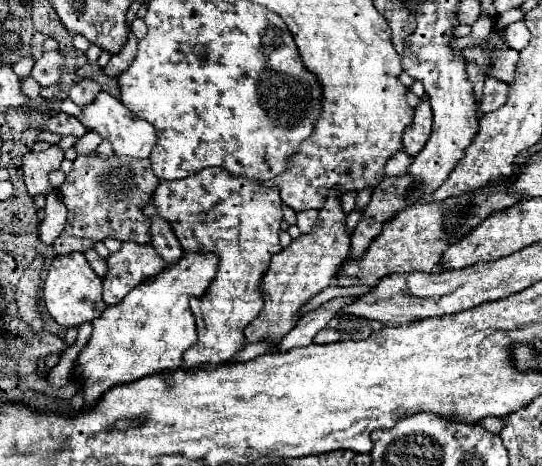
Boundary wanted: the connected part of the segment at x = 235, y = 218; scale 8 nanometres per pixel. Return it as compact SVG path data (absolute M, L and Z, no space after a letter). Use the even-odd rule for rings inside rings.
M209 167L202 169L196 175L190 175L182 181L160 181L154 203L146 205L144 209L146 217L160 215L170 221L180 245L184 251L214 251L220 255L220 265L214 281L210 283L206 295L202 299L192 299L190 309L196 317L196 329L198 329L198 341L190 349L186 349L184 367L196 367L202 363L226 363L230 361L238 351L242 351L248 345L248 339L244 337L244 327L260 313L262 309L262 295L258 291L260 277L268 269L270 257L278 253L280 241L278 231L282 223L282 201L276 187L262 187L258 181L244 179L244 177L232 177L222 167Z

